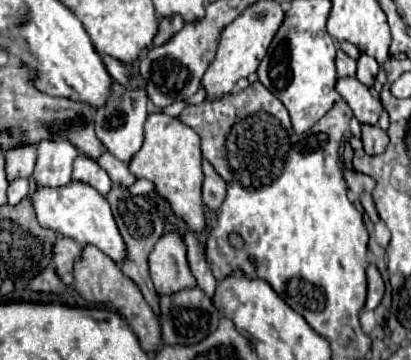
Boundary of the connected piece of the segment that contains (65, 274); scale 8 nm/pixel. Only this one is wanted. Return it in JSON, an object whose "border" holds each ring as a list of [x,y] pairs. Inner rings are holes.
{"border":[[[59,237],[53,251],[55,251],[55,257],[53,257],[55,271],[57,271],[59,279],[61,279],[67,287],[71,287],[71,285],[73,285],[73,265],[75,265],[75,261],[81,257],[83,247],[77,245],[77,241],[73,241],[73,239]]]}

